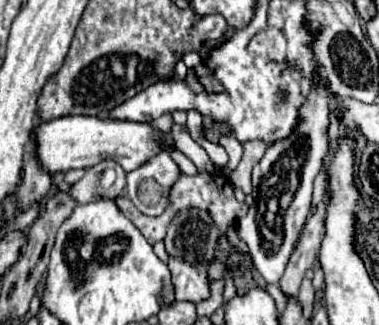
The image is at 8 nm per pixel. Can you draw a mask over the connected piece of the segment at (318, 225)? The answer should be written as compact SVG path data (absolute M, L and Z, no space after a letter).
M328 193L324 195L324 199L318 203L318 209L314 213L308 215L306 225L300 233L298 245L294 249L294 253L288 259L284 277L280 279L280 289L288 295L298 295L302 277L306 269L312 269L316 257L318 257L318 249L320 249L320 241L324 237L324 221L326 221L326 205L328 205Z

